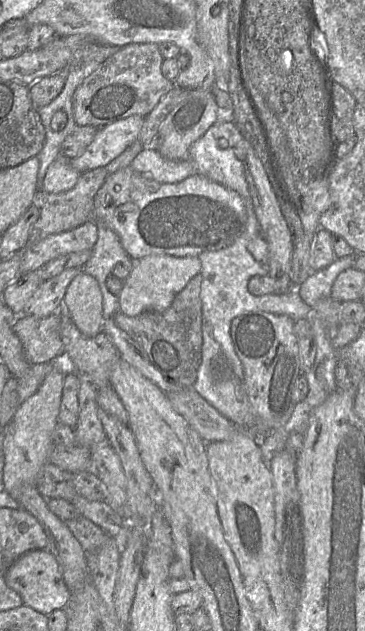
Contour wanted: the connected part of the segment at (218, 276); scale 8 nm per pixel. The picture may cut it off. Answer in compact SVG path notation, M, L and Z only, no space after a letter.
M246 229L230 246L216 251L202 252L201 261L201 301L202 301L202 361L193 387L223 416L243 427L254 426L257 415L249 401L244 381L242 363L236 353L231 335L232 320L250 312L268 312L286 315L294 321L304 318L311 306L300 296L297 288L286 293L262 296L253 295L248 289L249 280L254 275L269 274L268 261L260 262L247 248Z

